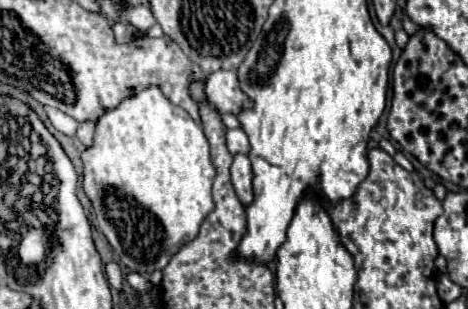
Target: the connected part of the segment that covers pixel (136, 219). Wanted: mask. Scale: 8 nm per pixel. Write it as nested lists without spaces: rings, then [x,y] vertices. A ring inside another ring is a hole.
[[[149,87],[141,93],[137,93],[135,97],[125,99],[125,103],[121,103],[121,107],[107,111],[105,115],[101,115],[101,119],[97,121],[95,127],[95,143],[93,147],[85,149],[83,155],[83,165],[85,165],[85,179],[83,179],[83,189],[87,193],[87,197],[93,203],[93,211],[99,223],[99,231],[107,237],[107,241],[111,243],[113,251],[119,255],[121,263],[127,265],[131,271],[139,273],[139,275],[151,275],[155,269],[163,269],[169,259],[189,241],[193,241],[199,235],[199,227],[205,221],[205,217],[213,211],[213,199],[211,199],[211,187],[213,187],[213,179],[215,179],[215,165],[211,161],[211,149],[209,149],[209,141],[203,133],[203,129],[189,117],[187,111],[183,111],[177,105],[171,105],[157,87]]]

